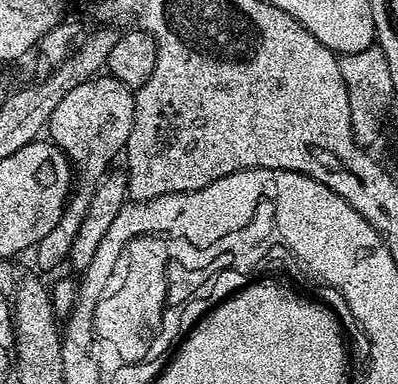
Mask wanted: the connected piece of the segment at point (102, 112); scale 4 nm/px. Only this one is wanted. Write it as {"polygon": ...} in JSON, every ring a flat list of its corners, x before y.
{"polygon":[[96,75,72,89,53,111,46,132,52,144,67,156,75,172,71,196,63,206,57,227,35,246,35,263,41,271,57,268,70,256,73,238,85,219,92,195,110,170,111,161,126,148,133,127,135,93,127,85,110,75]]}

